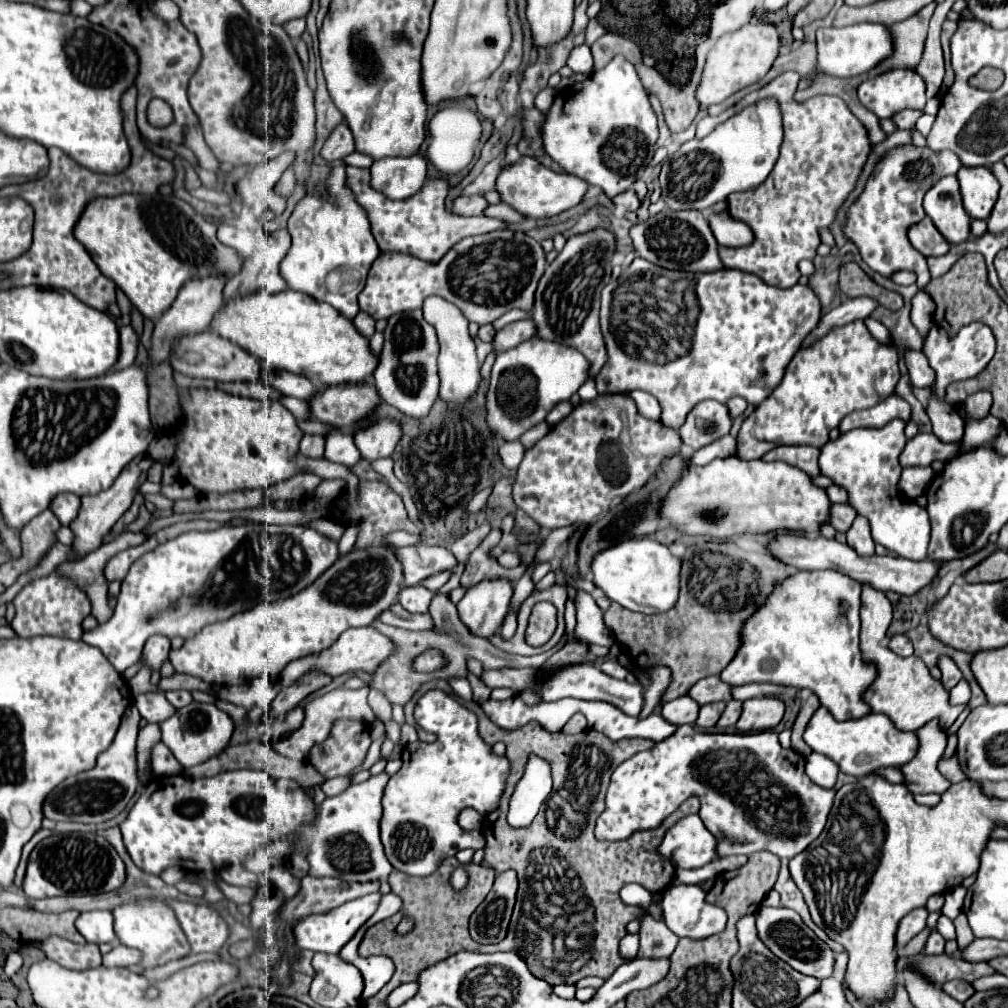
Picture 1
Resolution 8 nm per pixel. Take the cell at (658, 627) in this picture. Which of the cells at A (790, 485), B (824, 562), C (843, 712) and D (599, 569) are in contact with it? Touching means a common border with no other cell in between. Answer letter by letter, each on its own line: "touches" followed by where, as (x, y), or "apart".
A: touches (719, 540)
B: touches (782, 562)
C: touches (749, 618)
D: touches (657, 612)

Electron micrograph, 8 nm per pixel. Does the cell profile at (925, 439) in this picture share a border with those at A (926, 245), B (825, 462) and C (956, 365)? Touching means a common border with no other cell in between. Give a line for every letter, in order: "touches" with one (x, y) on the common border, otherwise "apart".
A: apart
B: touches (900, 453)
C: apart

